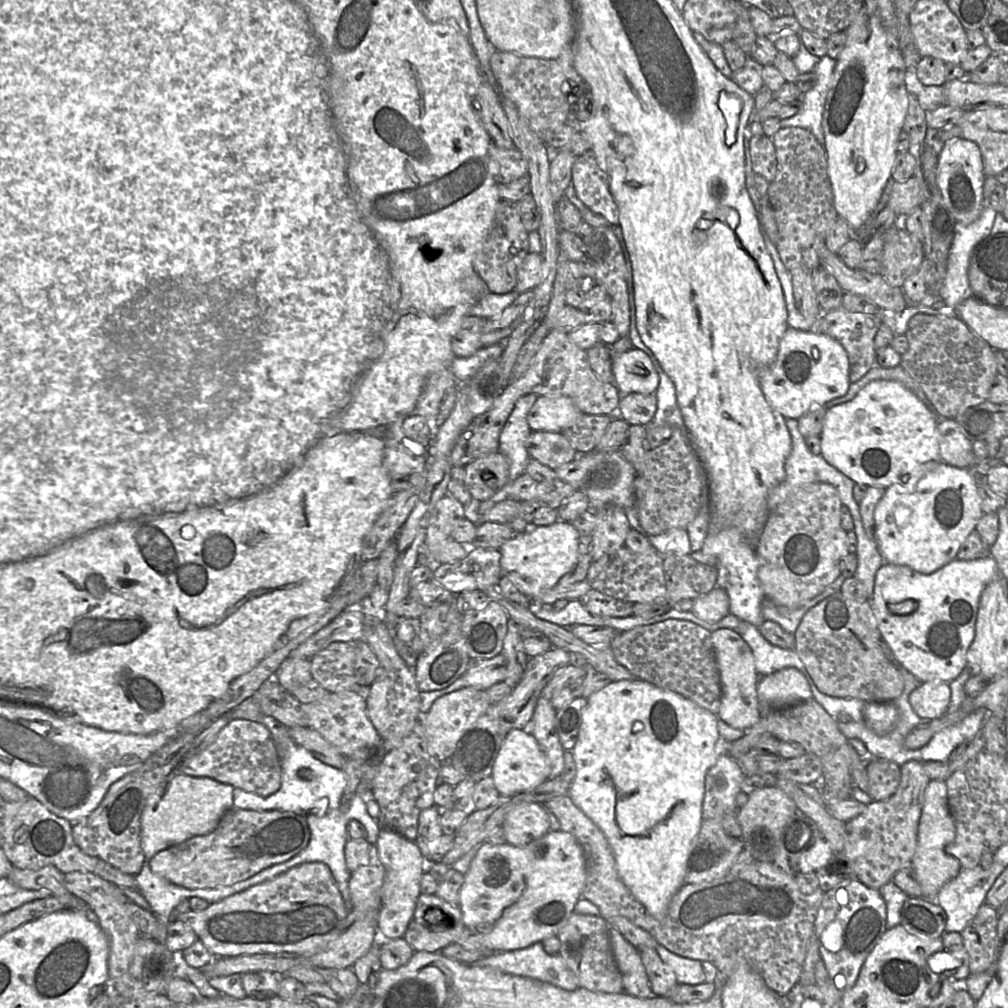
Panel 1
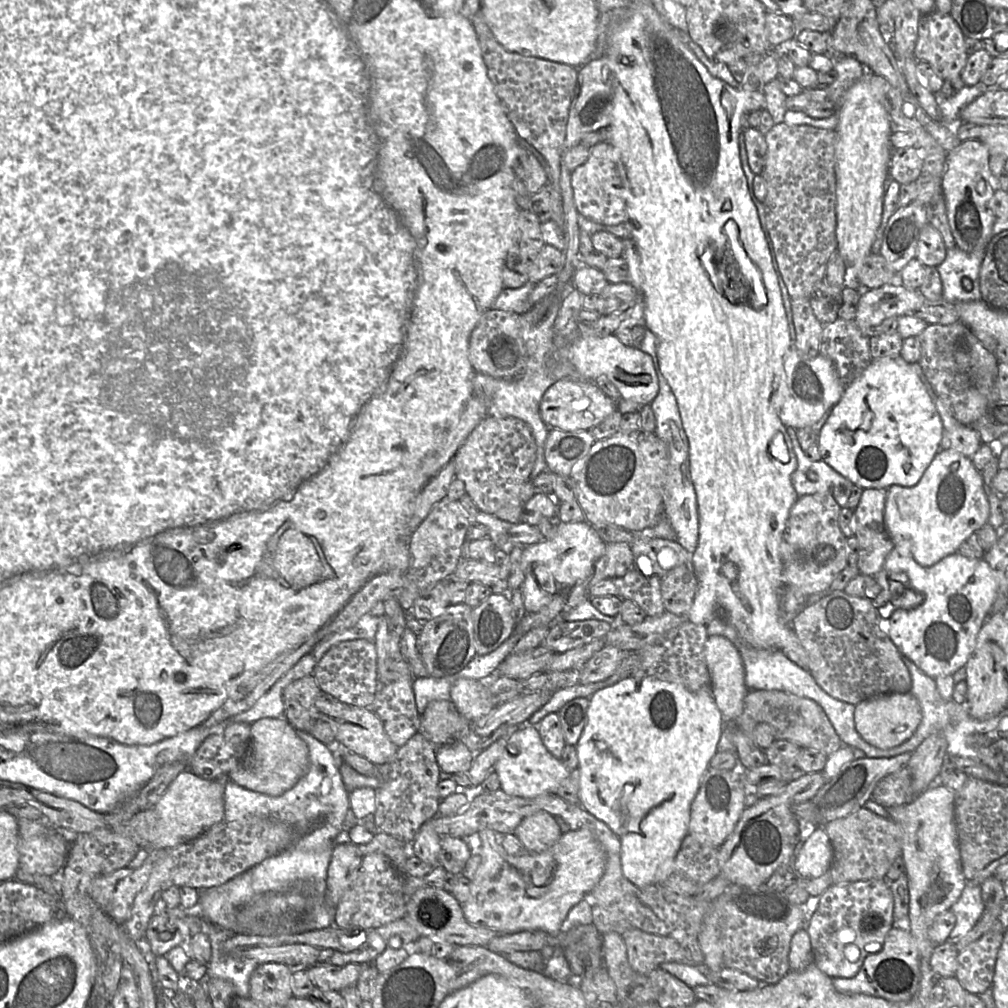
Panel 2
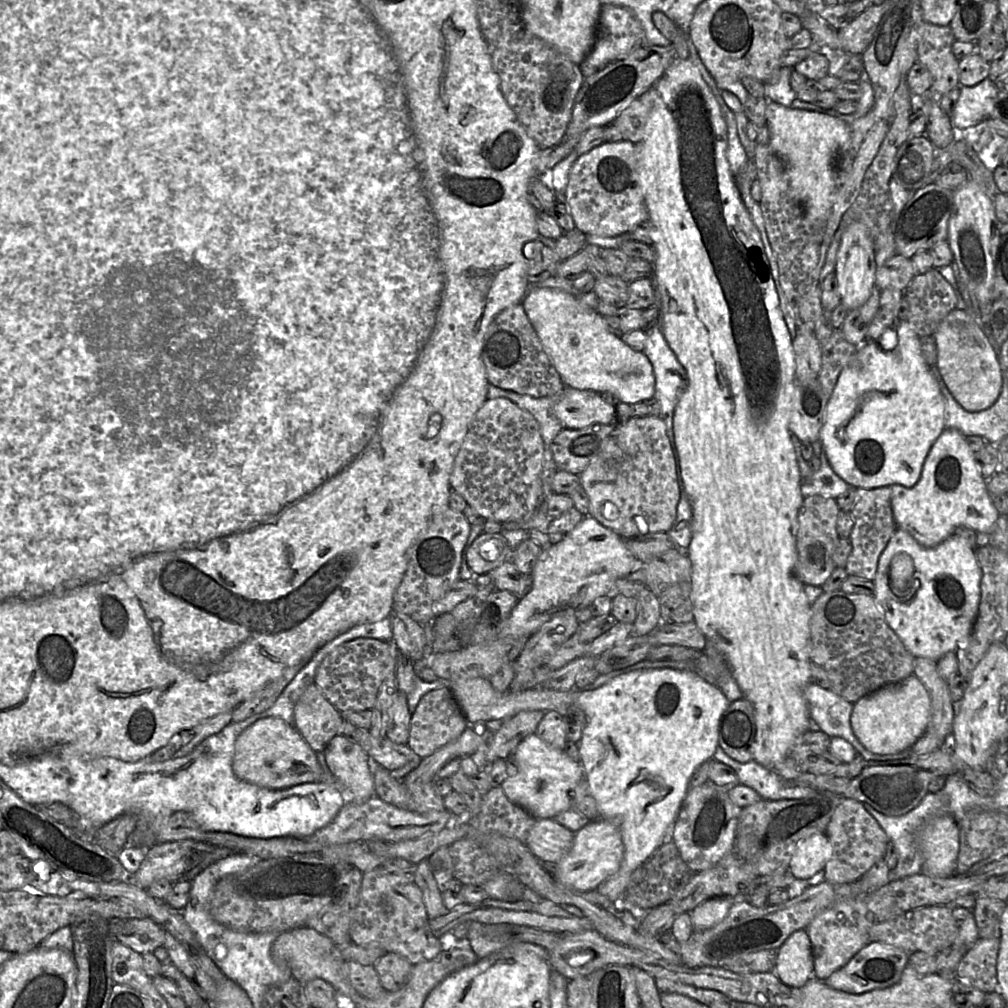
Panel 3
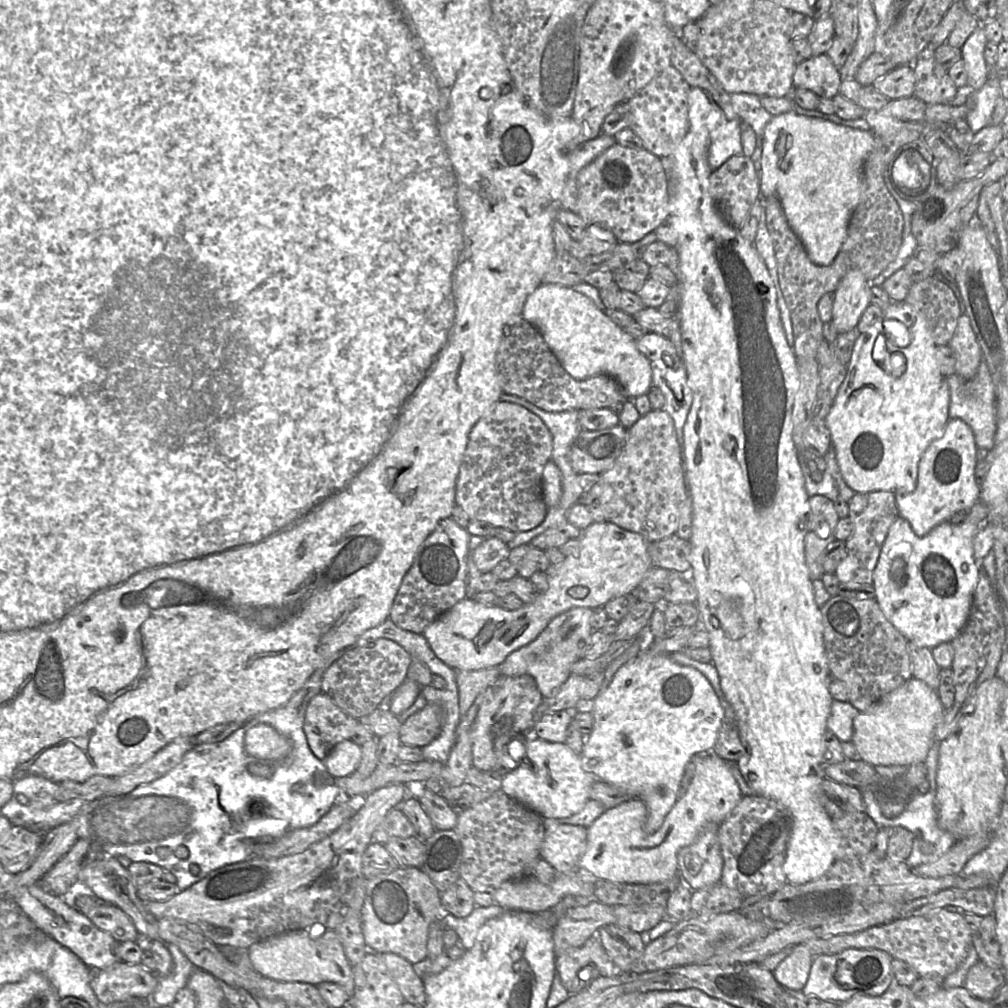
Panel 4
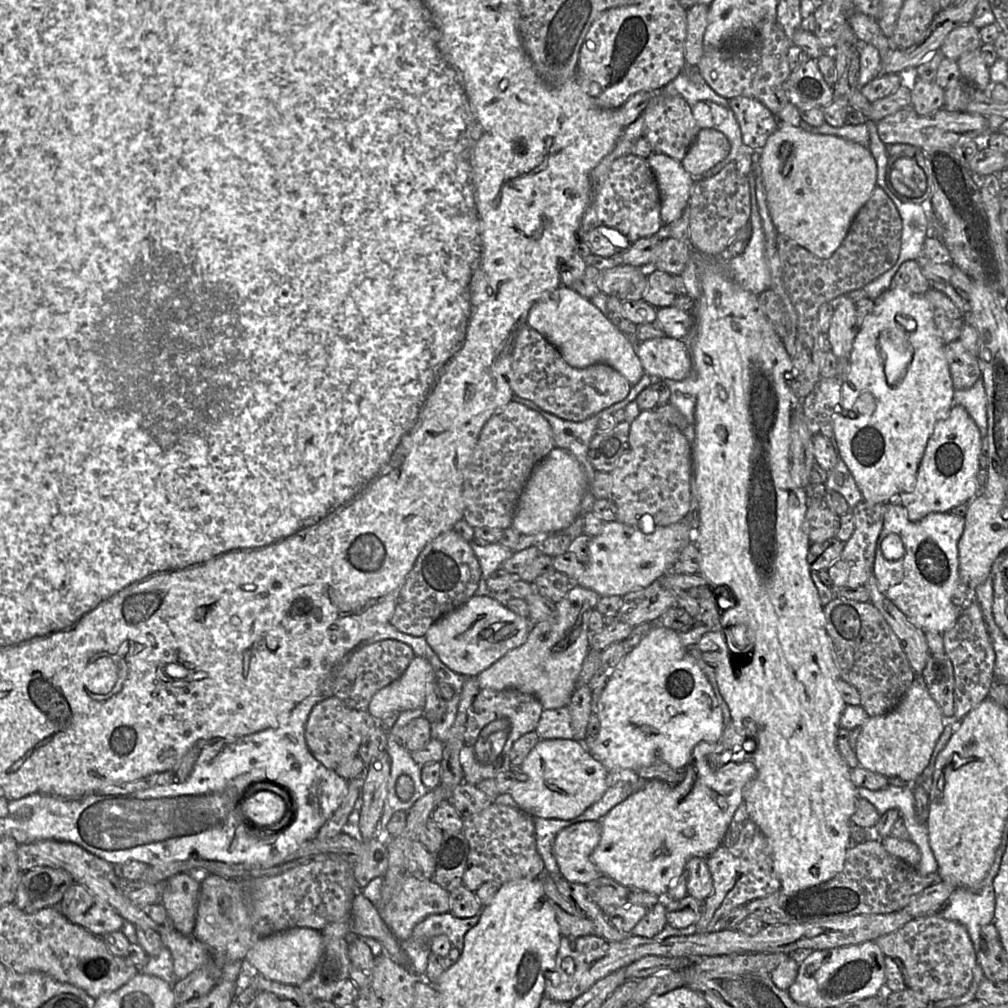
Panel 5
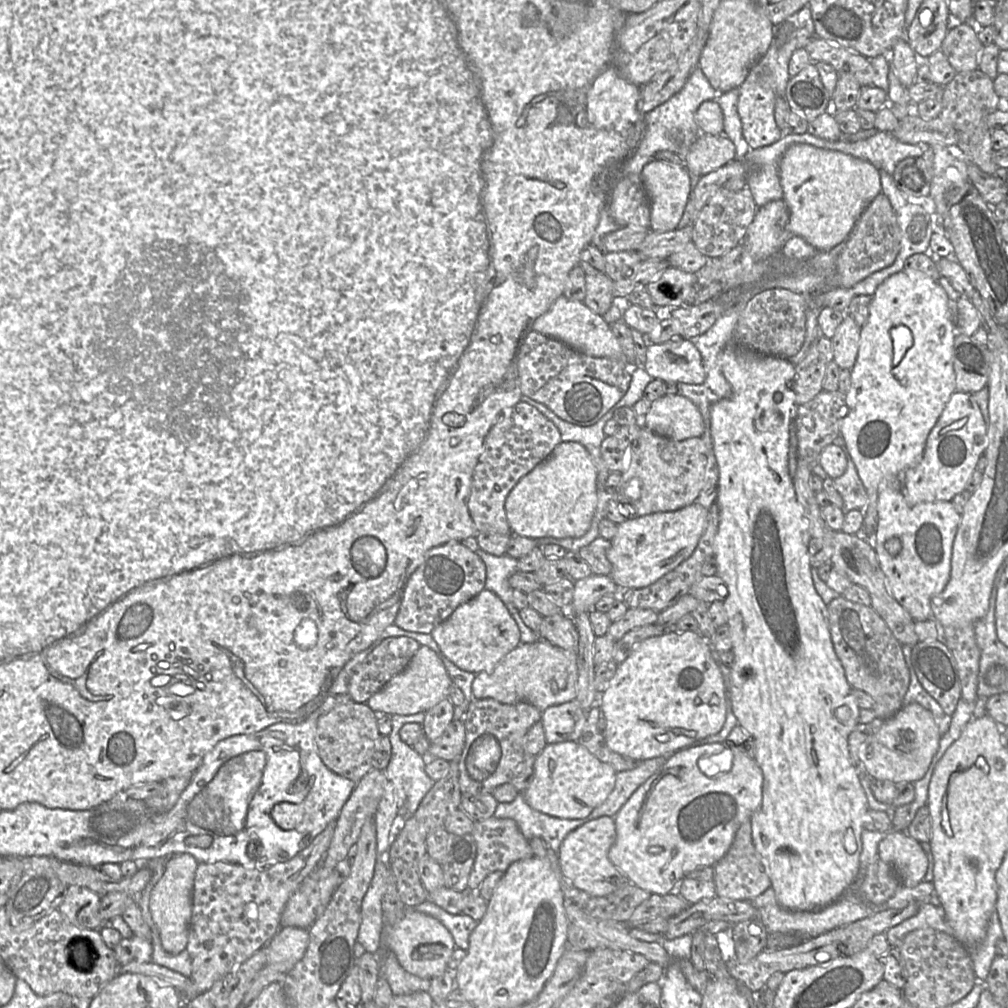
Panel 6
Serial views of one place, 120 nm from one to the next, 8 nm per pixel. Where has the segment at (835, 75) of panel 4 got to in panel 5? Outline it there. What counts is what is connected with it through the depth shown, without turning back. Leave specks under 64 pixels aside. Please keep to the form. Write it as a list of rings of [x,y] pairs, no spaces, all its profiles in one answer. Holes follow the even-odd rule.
[[[808,59],[792,71],[785,83],[785,89],[789,102],[799,110],[824,108],[834,99],[833,87],[825,81],[816,59]]]

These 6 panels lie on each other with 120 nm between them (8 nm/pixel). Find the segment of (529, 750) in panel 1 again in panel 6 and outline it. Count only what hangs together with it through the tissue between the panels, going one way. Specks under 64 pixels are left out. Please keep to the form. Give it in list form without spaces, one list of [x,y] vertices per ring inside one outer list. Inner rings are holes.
[[[577,741],[547,744],[534,762],[534,777],[523,791],[534,810],[561,819],[582,819],[602,804],[613,790],[617,772]]]

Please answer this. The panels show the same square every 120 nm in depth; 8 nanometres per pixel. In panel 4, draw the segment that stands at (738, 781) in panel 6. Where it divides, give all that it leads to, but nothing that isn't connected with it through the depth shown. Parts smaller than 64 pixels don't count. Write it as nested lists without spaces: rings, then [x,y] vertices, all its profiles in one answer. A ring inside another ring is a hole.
[[[713,751],[695,755],[690,762],[694,764],[692,783],[655,833],[644,831],[647,808],[641,800],[630,799],[608,809],[586,828],[587,846],[578,870],[596,879],[630,884],[664,882],[678,876],[679,850],[691,845],[708,823],[721,824],[743,797],[727,763],[734,761],[725,761]]]

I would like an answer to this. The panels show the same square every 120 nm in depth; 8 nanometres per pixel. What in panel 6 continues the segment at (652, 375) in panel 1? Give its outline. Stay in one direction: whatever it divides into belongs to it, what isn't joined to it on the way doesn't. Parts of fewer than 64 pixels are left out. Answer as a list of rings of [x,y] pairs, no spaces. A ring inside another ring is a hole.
[[[565,295],[558,297],[544,314],[535,319],[532,329],[588,356],[624,359],[621,345],[604,318],[591,311],[583,301],[570,300]]]

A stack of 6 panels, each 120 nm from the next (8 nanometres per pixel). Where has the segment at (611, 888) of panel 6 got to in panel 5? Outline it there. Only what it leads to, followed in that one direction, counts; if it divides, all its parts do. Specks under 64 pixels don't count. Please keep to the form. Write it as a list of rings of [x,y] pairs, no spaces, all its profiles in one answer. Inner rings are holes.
[[[585,821],[562,829],[555,837],[553,855],[562,876],[587,885],[602,876],[591,859],[601,837],[600,821]]]

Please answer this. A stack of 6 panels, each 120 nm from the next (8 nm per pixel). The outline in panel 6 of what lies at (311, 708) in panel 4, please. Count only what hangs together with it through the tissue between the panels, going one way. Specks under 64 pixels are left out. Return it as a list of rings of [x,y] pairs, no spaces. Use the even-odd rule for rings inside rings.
[[[354,701],[340,704],[317,721],[315,741],[323,763],[333,772],[355,782],[373,769],[372,760],[381,738],[378,717],[366,703]]]

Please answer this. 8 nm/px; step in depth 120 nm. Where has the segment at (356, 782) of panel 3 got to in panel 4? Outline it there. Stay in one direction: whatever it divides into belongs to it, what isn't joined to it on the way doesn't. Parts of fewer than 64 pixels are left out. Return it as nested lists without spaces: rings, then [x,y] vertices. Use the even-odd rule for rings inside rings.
[[[352,739],[336,744],[322,761],[329,773],[335,777],[346,777],[353,774],[362,758],[362,749]]]

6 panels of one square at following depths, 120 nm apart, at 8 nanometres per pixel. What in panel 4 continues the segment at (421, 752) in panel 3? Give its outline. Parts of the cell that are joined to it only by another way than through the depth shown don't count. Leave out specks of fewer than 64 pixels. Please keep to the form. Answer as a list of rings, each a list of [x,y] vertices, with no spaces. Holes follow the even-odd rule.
[[[427,703],[402,723],[399,735],[403,745],[423,748],[437,738],[445,722],[444,708]]]

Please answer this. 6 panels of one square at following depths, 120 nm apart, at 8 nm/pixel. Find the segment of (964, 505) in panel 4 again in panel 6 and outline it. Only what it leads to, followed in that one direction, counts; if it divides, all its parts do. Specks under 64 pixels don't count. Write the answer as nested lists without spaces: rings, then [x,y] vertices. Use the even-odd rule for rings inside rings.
[[[955,391],[926,439],[921,460],[904,473],[902,492],[906,502],[914,506],[921,502],[952,501],[966,489],[986,447],[987,426],[976,400],[970,393]]]

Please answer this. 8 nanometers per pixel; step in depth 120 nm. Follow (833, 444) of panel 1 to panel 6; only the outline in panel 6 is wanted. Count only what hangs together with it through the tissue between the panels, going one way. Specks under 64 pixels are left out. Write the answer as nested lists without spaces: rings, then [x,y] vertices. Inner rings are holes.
[[[903,269],[889,276],[872,295],[868,319],[861,327],[857,360],[851,369],[850,389],[845,394],[845,413],[839,422],[839,435],[845,441],[867,493],[862,527],[856,533],[865,541],[876,533],[879,484],[886,478],[898,478],[903,486],[904,473],[921,460],[930,431],[956,391],[953,366],[956,331],[950,319],[948,300],[949,297],[937,281],[913,269]],[[897,325],[905,325],[911,330],[913,345],[899,363],[893,365],[890,329]]]

